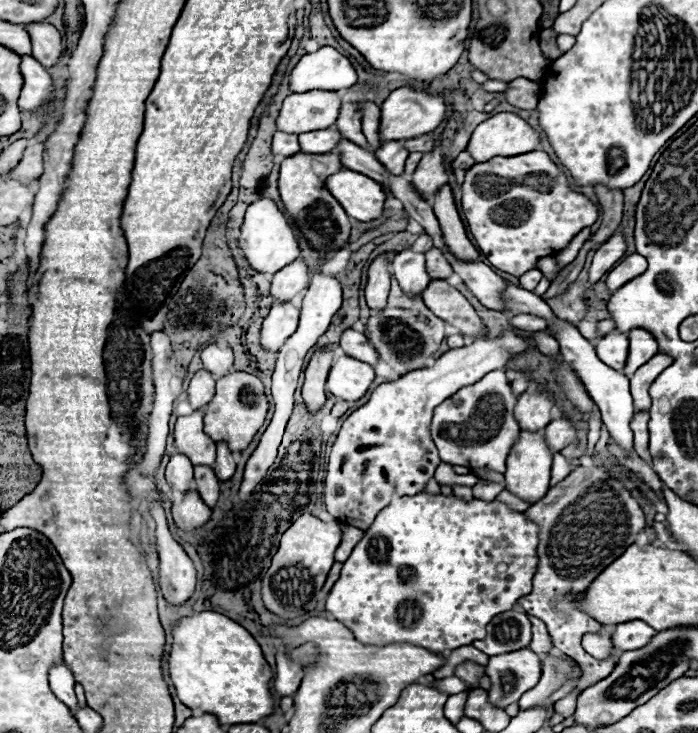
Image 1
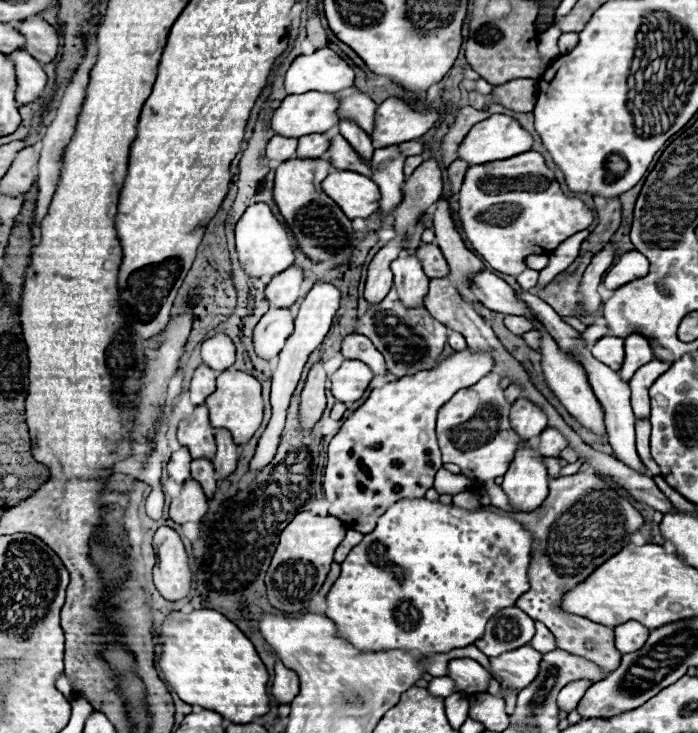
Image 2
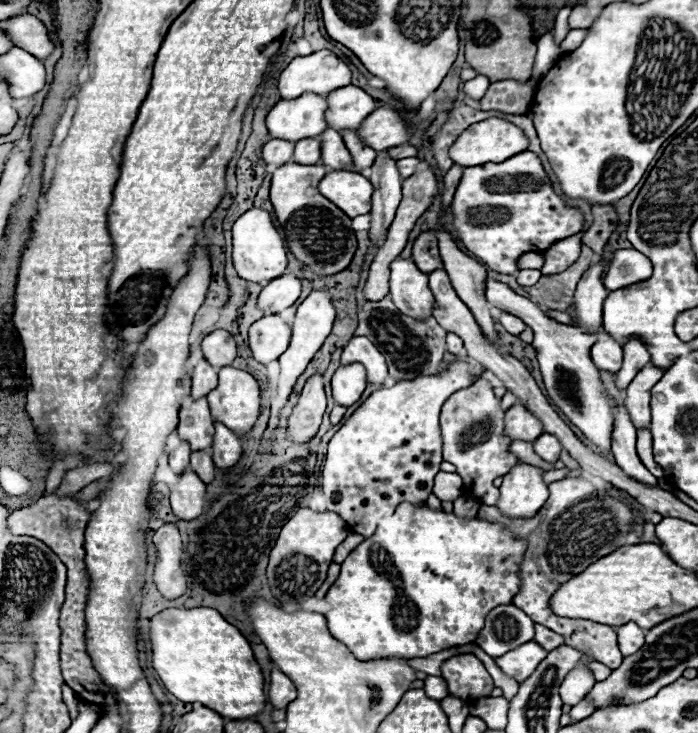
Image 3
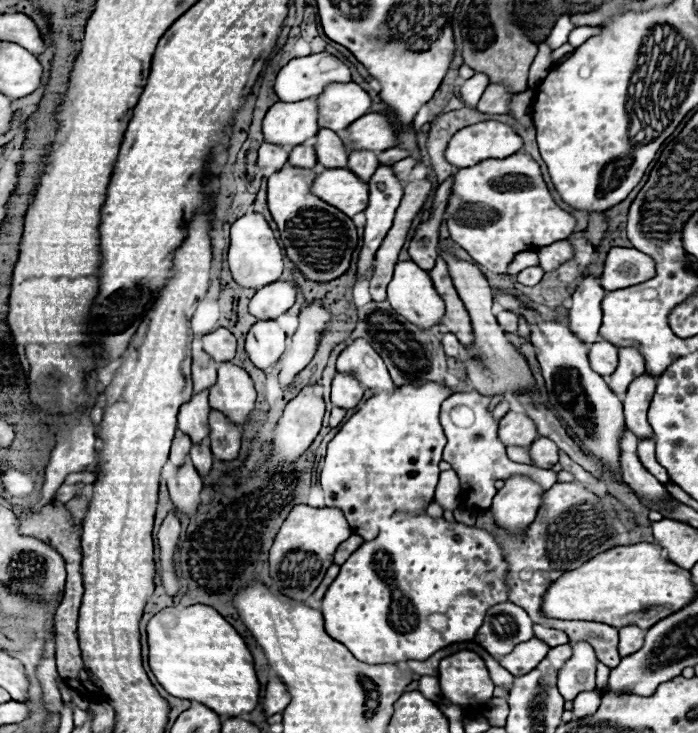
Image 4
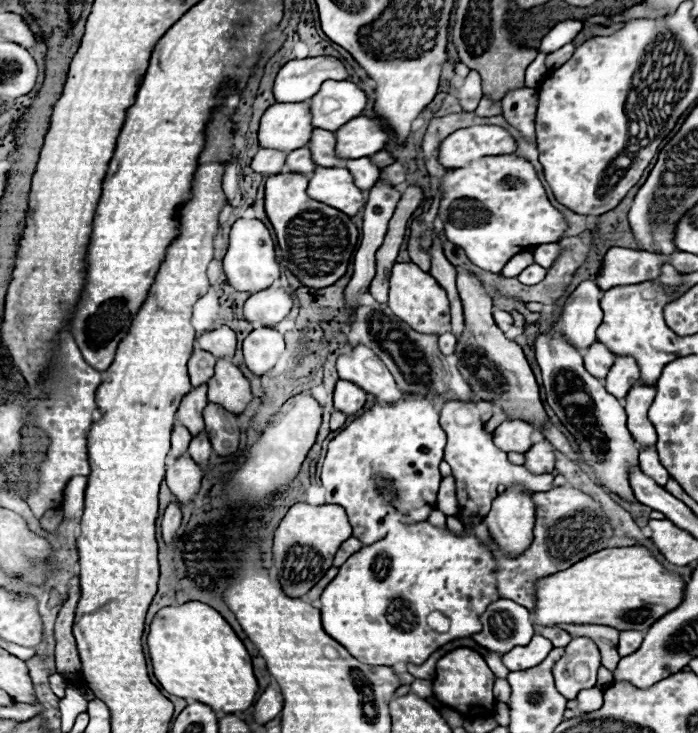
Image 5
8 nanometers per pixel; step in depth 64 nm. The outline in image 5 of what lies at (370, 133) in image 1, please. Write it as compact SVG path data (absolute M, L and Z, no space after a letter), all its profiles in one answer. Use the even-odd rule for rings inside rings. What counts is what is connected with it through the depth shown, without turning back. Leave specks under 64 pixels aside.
M326 80L316 96L310 98L312 124L336 132L340 126L360 116L366 106L366 94L356 84Z

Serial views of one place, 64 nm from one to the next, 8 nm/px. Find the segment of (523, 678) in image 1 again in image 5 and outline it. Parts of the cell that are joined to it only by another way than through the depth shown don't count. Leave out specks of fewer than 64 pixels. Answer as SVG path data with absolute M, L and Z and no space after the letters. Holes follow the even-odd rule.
M536 634L530 640L530 644L516 646L510 652L506 652L504 658L502 658L502 662L512 672L534 668L536 664L540 664L540 660L544 660L544 656L548 656L550 650L552 650L552 644L548 644L548 640L544 640L544 636Z

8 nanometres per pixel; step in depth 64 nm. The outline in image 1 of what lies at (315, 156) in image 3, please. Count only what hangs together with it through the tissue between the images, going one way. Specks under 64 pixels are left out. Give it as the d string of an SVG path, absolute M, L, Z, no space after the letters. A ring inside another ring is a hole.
M330 126L324 130L300 134L300 150L308 154L324 154L324 152L330 152L340 140L342 140L340 130Z

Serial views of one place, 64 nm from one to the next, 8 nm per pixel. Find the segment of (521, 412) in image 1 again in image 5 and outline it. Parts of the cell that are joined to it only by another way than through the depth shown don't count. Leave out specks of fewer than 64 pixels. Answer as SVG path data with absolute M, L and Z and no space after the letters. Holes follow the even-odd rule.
M504 420L494 430L494 442L498 448L504 448L504 452L528 452L532 446L532 424L526 420Z

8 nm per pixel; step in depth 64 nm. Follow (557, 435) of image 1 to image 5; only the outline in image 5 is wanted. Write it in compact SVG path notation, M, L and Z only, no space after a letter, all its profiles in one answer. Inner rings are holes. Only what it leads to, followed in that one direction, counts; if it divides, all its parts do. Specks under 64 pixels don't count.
M540 440L532 444L532 448L526 452L526 468L530 472L552 472L556 464L554 458L554 446L548 440Z

